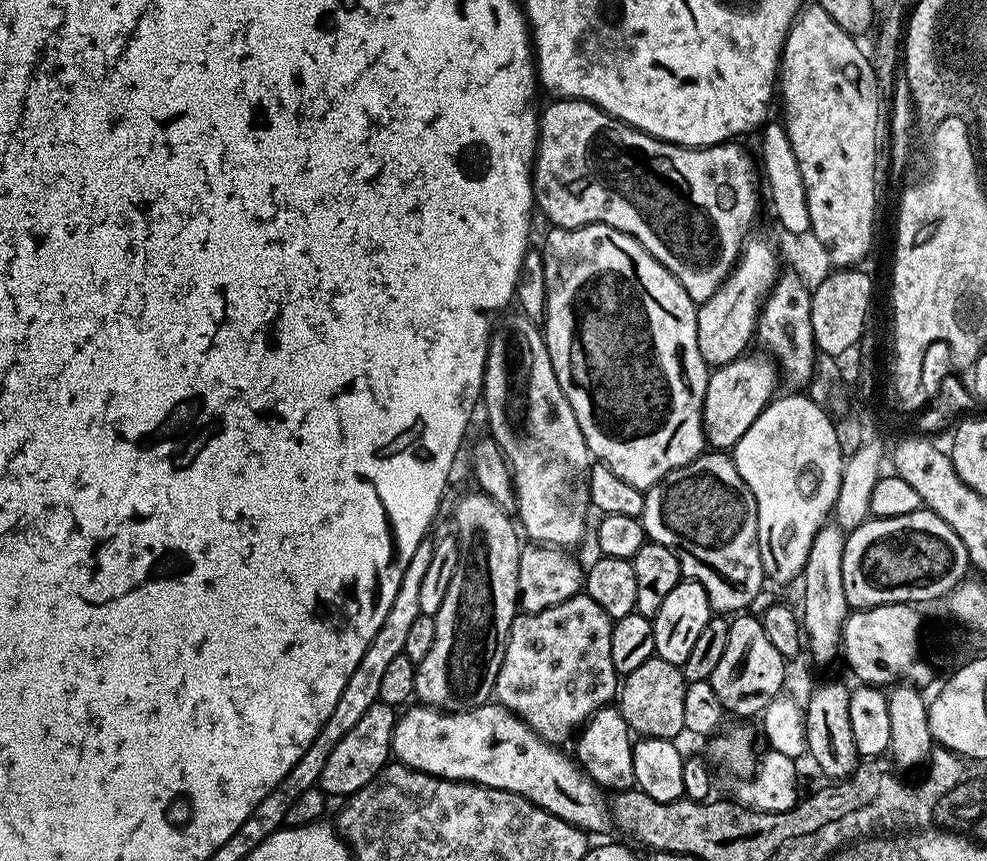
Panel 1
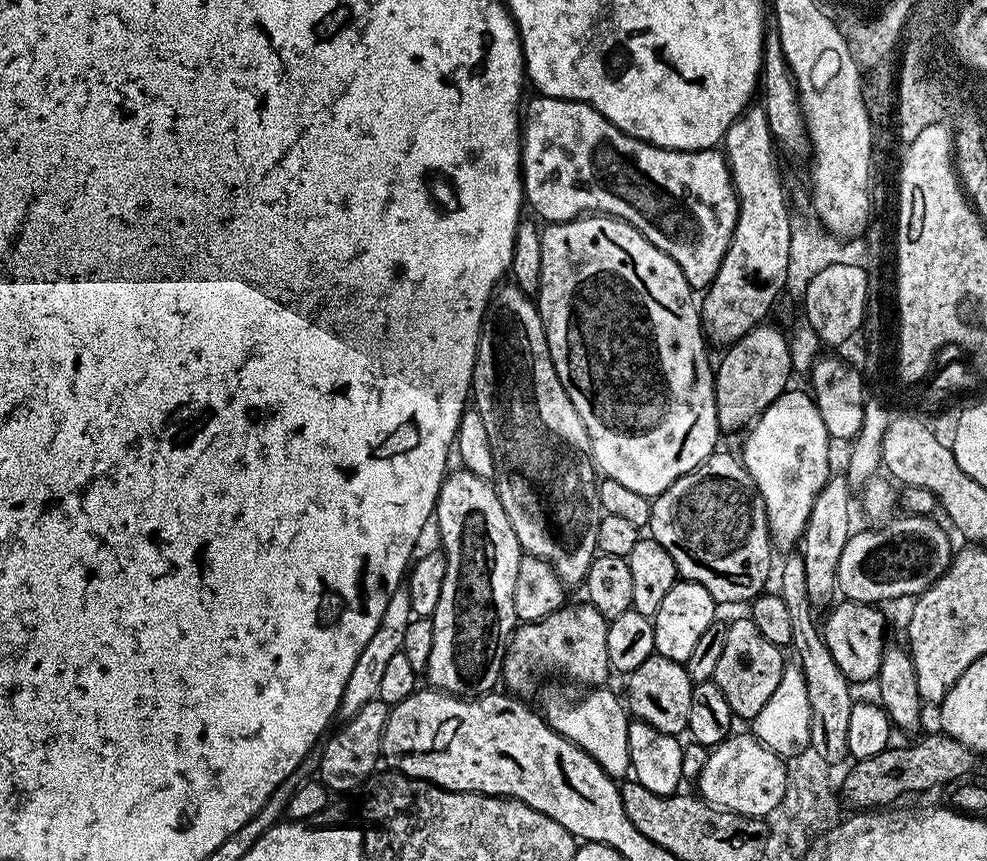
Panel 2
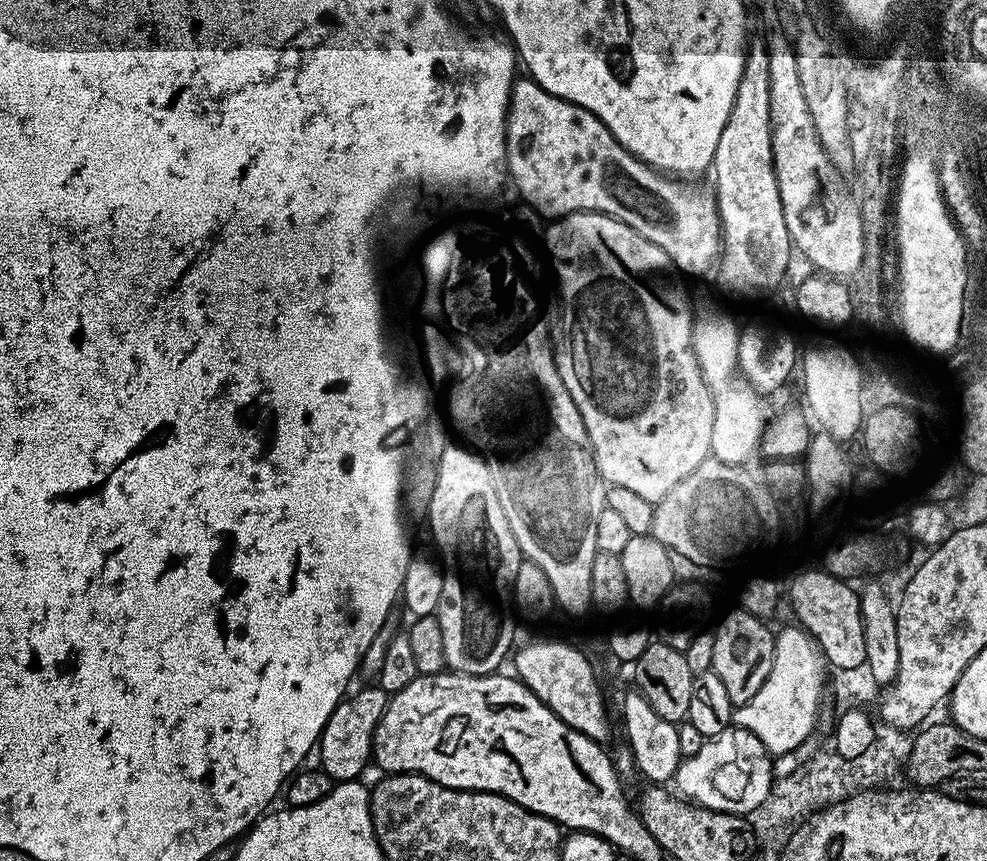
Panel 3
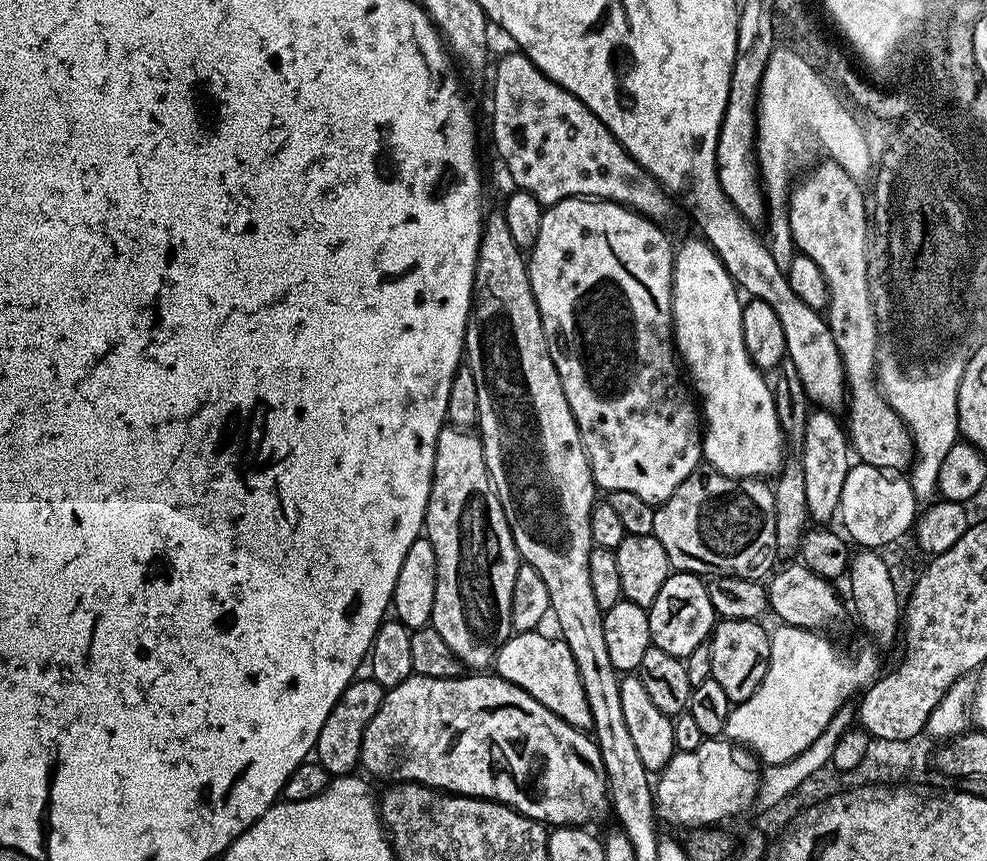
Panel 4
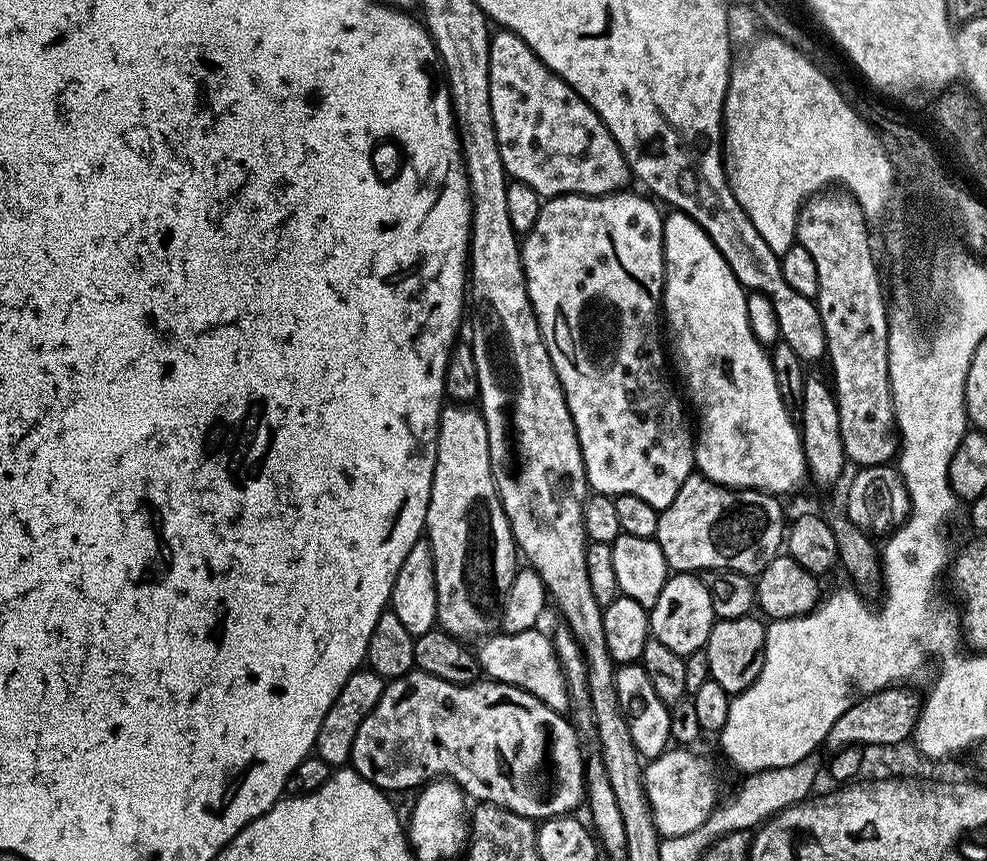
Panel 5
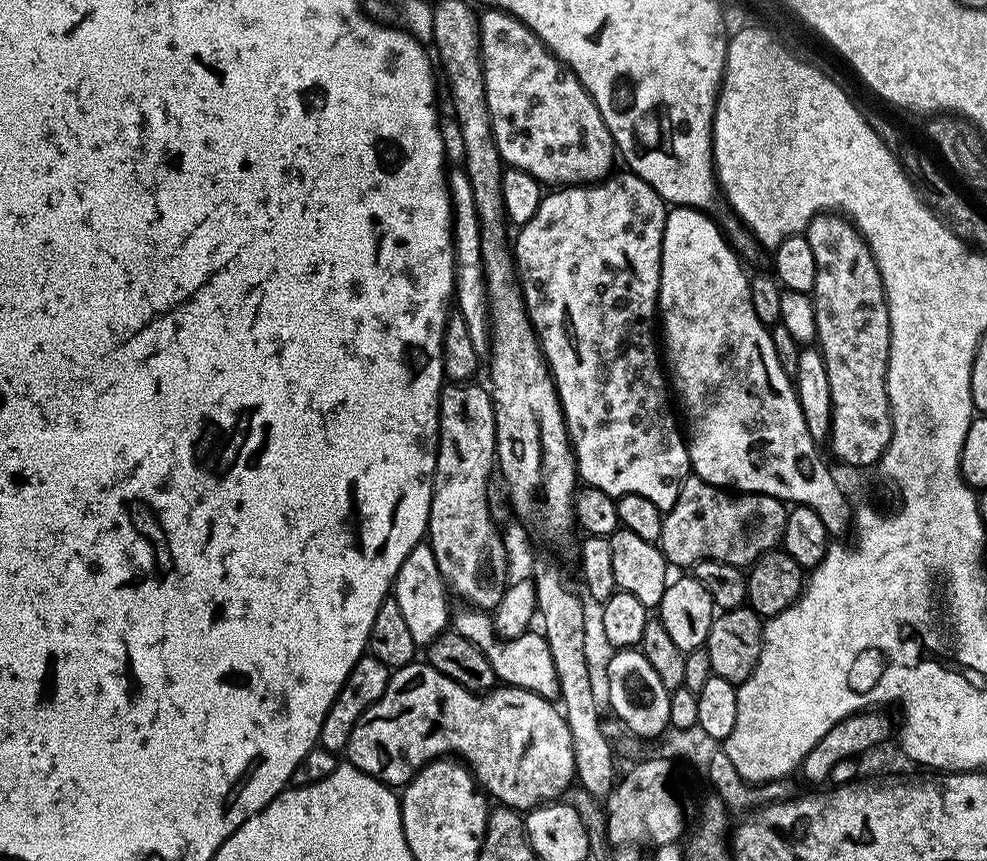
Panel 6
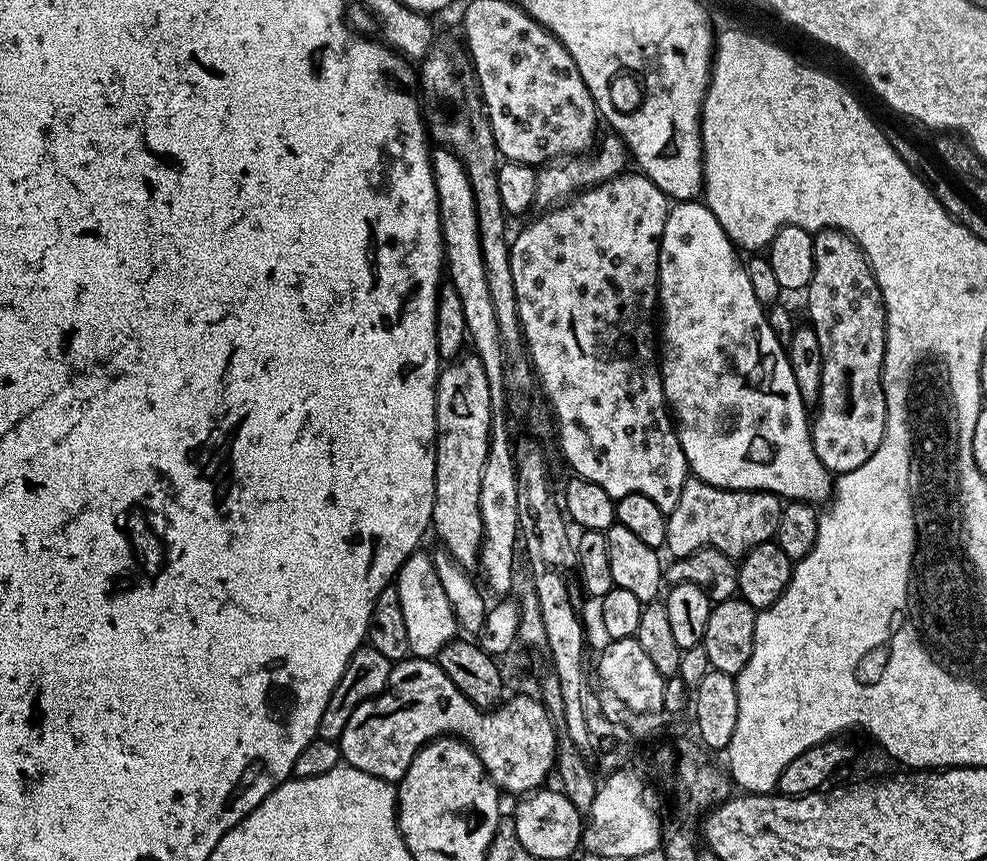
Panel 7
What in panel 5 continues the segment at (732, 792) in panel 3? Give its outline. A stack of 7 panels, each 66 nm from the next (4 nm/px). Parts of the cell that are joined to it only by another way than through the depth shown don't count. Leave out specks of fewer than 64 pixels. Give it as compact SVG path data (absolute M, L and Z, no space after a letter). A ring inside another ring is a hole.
M684 748L669 749L644 767L644 789L661 837L680 837L704 825L718 803L716 774L711 762Z

